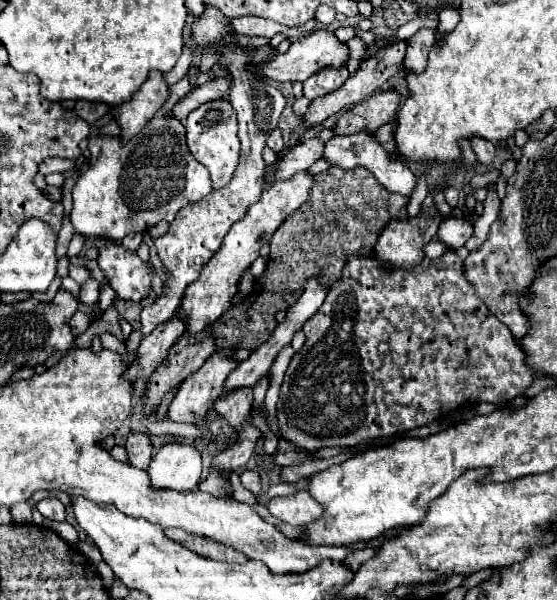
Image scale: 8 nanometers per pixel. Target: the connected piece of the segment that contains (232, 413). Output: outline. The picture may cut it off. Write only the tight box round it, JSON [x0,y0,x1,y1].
[215,387,253,429]

